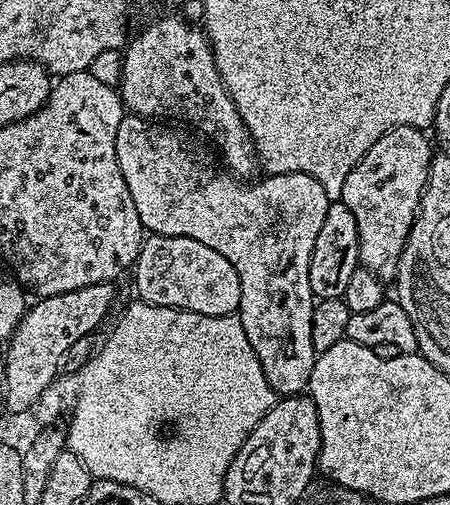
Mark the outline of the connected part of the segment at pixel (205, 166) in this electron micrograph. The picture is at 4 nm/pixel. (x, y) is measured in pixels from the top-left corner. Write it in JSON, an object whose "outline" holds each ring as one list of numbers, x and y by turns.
{"outline":[[126,113,126,115,125,115,125,117,124,117,124,118,121,118,121,119,120,119,120,120,119,120,119,132,115,132,115,156,116,156,116,157,117,157,117,159,118,159,118,160,119,160,119,168,120,168,120,169,121,169,121,171,122,171,122,172,123,172,123,180,127,180,127,188,128,188,128,189,129,189,129,191,130,191,130,192,131,192,131,200,135,200,135,212,139,212,139,220,140,220,140,221,141,221,141,224,142,224,142,227,144,227,144,229,145,229,145,230,146,230,146,231,148,231,148,233,149,233,149,234,162,234,162,236,163,236,163,237,165,237,165,238,190,238,190,239,191,239,191,240,199,240,199,244,207,244,207,248,215,248,215,252,219,252,219,256,227,256,227,260,231,260,231,264,232,264,232,265,233,265,233,267,234,267,234,268,235,268,235,272,239,272,239,292,240,292,240,293,241,293,241,295,240,295,240,296,239,296,239,308,238,308,238,309,237,309,237,314,238,314,238,315,239,315,239,317,240,317,240,320,241,320,241,323,242,323,242,324,243,324,243,332,247,332,247,340,251,340,251,348,252,348,252,349,253,349,253,351,254,351,254,352,255,352,255,356,259,356,259,364,263,364,263,376,267,376,267,384,271,384,271,388,272,388,272,389,273,389,273,390,274,390,274,392,276,392,276,393,277,393,277,394,278,394,278,395,279,395,279,396,297,396,297,395,300,395,300,394,301,394,301,393,302,393,302,391,304,391,304,390,305,390,305,389,306,389,306,387,308,387,308,384,309,384,309,377,310,377,310,376,311,376,311,372,312,372,312,371,313,371,313,365,314,365,314,364,315,364,315,360,316,360,316,359,317,359,317,355,318,355,318,353,317,353,317,349,316,349,316,348,314,348,314,347,313,347,313,345,312,345,312,344,311,344,311,316,312,316,312,315,313,315,313,308,314,308,314,305,315,305,315,299,314,299,314,297,313,297,313,293,312,293,312,292,311,292,311,276,310,276,310,275,309,275,309,273,310,273,310,272,311,272,311,251,313,251,313,250,314,250,314,249,315,249,315,236,319,236,319,227,321,227,321,225,322,225,322,224,323,224,323,219,324,219,324,218,326,218,326,216,327,216,327,208,328,208,328,207,329,207,329,203,330,203,330,201,331,201,331,200,330,200,330,198,329,198,329,197,328,197,328,196,327,196,327,192,323,192,323,184,319,184,319,180,315,180,315,176,307,176,307,175,306,175,306,174,304,174,304,173,303,173,303,172,287,172,287,173,286,173,286,174,271,174,271,175,268,175,268,176,265,176,265,177,262,177,262,179,263,179,263,180,262,180,262,182,257,182,257,183,255,183,255,184,254,184,254,186,245,186,245,185,249,185,249,184,246,184,246,183,245,183,245,182,244,182,244,181,242,181,242,179,240,179,240,178,238,178,238,177,236,177,236,176,234,176,234,175,232,175,232,174,230,174,230,173,228,173,228,172,226,172,226,171,225,171,225,170,224,170,224,169,221,169,221,170,222,170,222,171,221,171,221,170,217,170,217,166,218,166,218,163,217,163,217,162,216,162,216,161,215,161,215,158,214,158,214,162,215,162,215,163,213,163,213,158,212,158,212,156,211,156,211,155,209,155,209,154,196,154,196,152,195,152,195,151,193,151,193,150,192,150,192,148,191,148,191,147,189,147,189,146,184,146,184,144,183,144,183,143,181,143,181,138,180,138,180,136,179,136,179,135,177,135,177,134,176,134,176,132,175,132,175,131,173,131,173,130,164,130,164,128,163,128,163,127,161,127,161,126,164,126,164,125,161,125,161,124,150,124,150,123,149,123,149,122,148,122,148,121,146,121,146,119,144,119,144,118,140,118,140,116,139,116,139,115,137,115,137,114,131,114,131,113]]}

